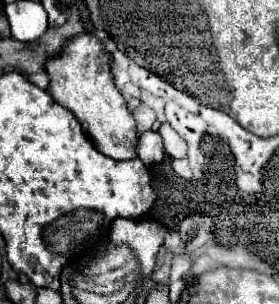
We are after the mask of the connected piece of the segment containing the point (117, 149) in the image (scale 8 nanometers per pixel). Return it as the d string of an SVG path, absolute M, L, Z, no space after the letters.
M96 34L70 38L58 56L44 62L44 70L50 76L48 92L60 106L68 108L78 118L84 134L102 154L114 160L130 160L136 158L136 122L114 84L110 64L102 64L100 56L106 56L106 46L96 38Z

